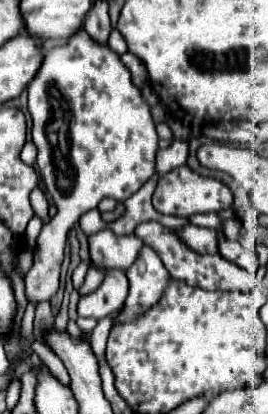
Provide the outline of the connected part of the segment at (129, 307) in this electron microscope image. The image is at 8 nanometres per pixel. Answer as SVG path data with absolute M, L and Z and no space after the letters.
M148 246L140 250L138 260L126 270L126 276L130 290L124 308L114 318L114 324L126 324L146 314L162 298L166 284L170 284L170 274L166 272L160 256Z

